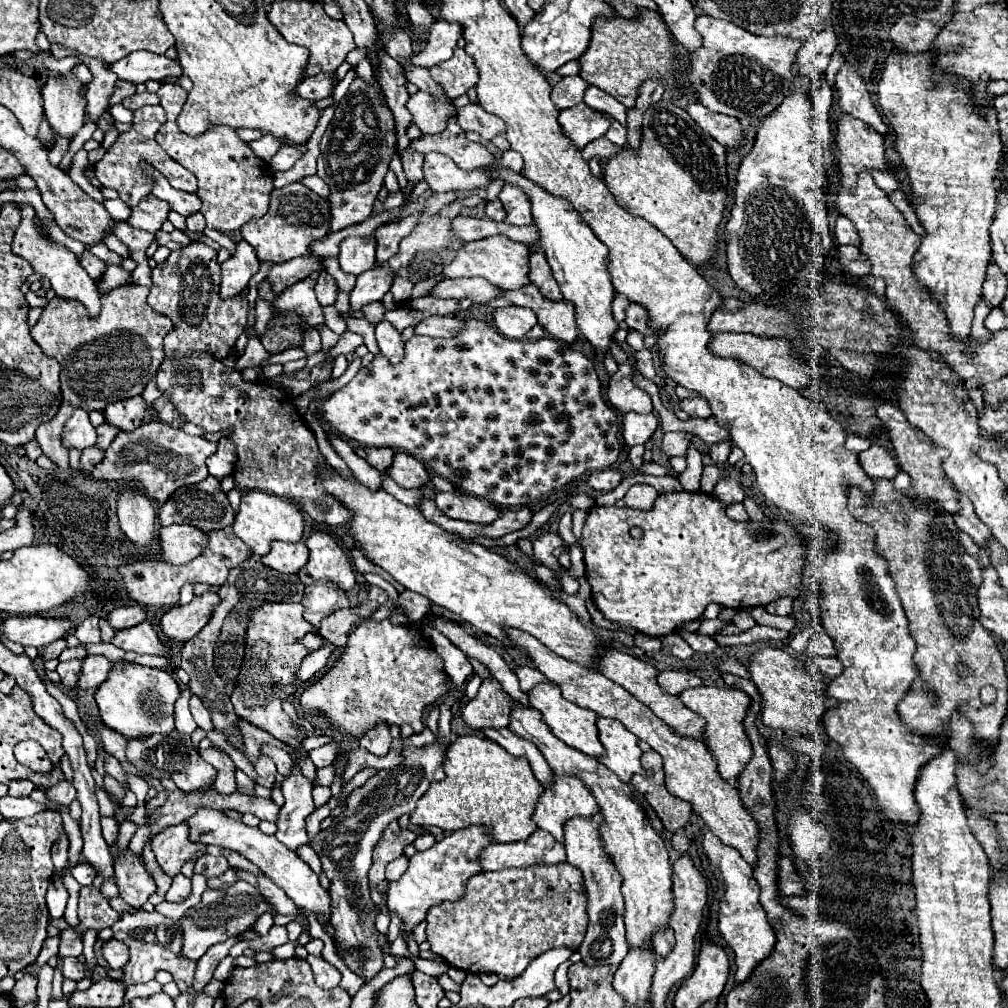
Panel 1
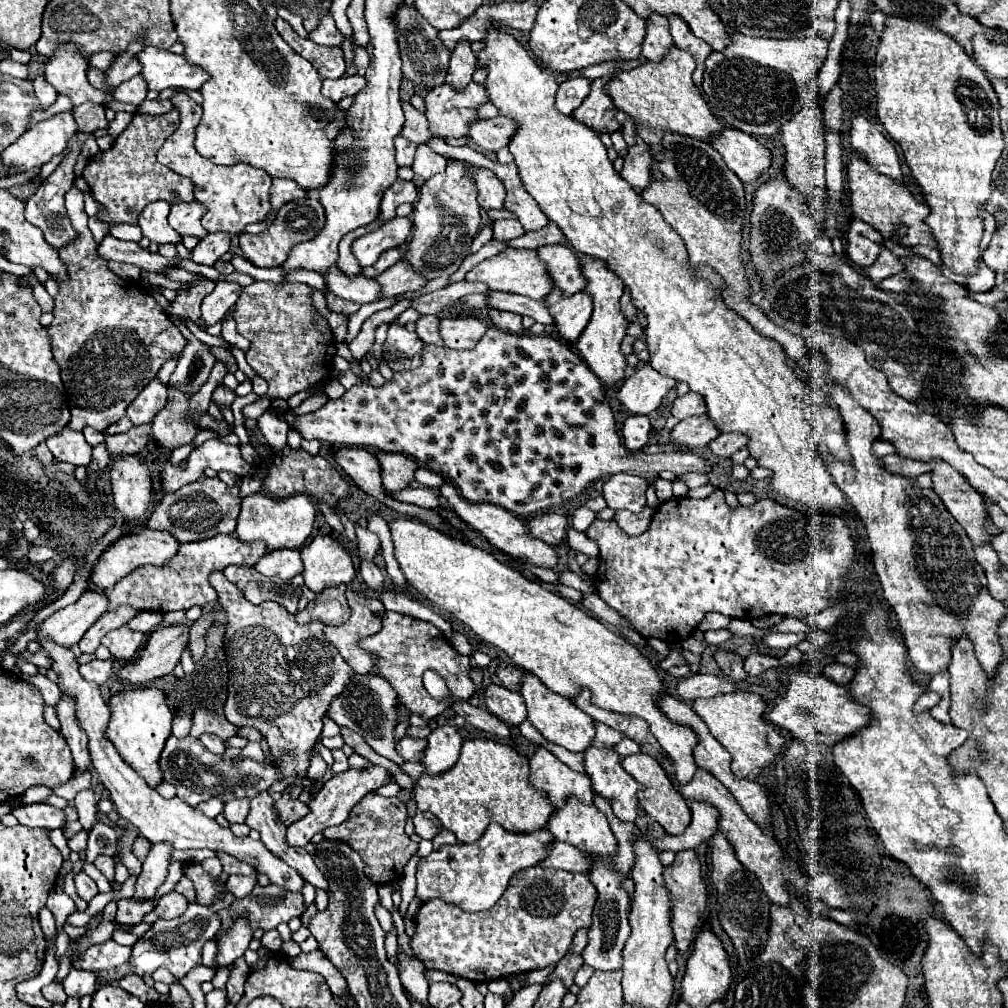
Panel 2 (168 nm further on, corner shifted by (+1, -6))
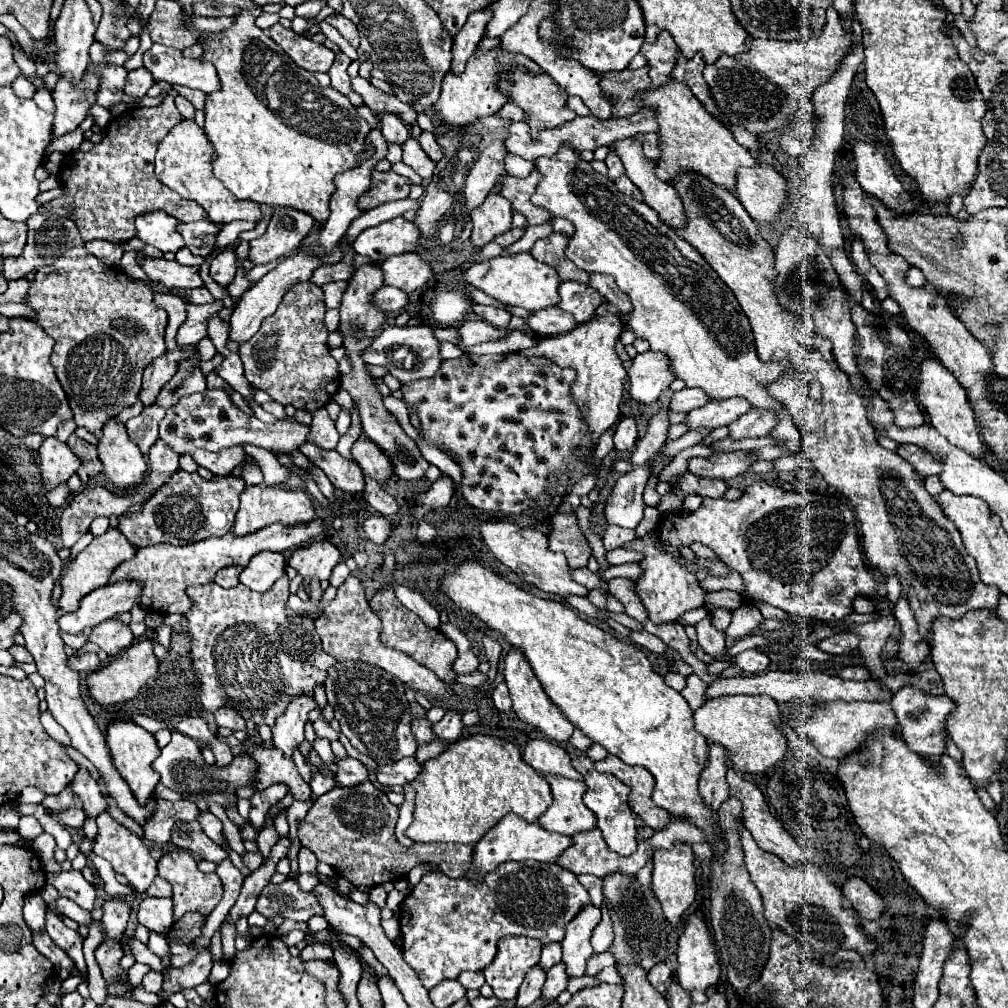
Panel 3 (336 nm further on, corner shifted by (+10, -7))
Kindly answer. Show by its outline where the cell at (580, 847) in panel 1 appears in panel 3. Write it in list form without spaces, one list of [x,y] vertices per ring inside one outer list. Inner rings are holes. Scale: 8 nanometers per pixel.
[[[551,774],[545,778],[553,792],[553,804],[545,810],[545,814],[541,814],[539,824],[551,832],[569,836],[595,828],[595,816],[591,816],[591,810],[581,800],[587,792],[587,784],[583,780],[569,780]]]

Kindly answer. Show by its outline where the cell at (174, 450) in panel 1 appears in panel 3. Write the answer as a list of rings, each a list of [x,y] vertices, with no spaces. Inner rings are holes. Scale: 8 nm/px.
[[[231,446],[231,448],[225,448],[223,452],[213,452],[213,454],[203,452],[203,450],[193,452],[193,460],[217,476],[229,474],[239,462],[243,462],[245,456],[247,456],[247,452],[243,450],[243,446]]]

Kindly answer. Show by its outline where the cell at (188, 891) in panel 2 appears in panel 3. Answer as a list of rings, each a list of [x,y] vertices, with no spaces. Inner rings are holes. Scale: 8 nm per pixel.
[[[157,876],[147,888],[147,896],[171,896],[171,884]]]

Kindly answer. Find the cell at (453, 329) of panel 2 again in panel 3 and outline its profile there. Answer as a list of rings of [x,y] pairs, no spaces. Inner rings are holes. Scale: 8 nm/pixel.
[[[469,320],[465,324],[461,324],[457,328],[457,332],[461,334],[461,350],[469,348],[469,346],[475,346],[479,342],[489,342],[489,340],[499,340],[499,338],[505,338],[511,334],[511,330],[501,330],[501,328],[495,328],[483,320]]]

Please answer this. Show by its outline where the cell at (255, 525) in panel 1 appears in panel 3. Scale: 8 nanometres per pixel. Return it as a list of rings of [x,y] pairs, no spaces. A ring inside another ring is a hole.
[[[247,486],[241,494],[241,506],[235,518],[233,532],[237,536],[245,536],[251,532],[257,532],[273,522],[281,524],[297,524],[297,522],[311,522],[315,518],[313,500],[305,490],[285,490],[277,486]]]

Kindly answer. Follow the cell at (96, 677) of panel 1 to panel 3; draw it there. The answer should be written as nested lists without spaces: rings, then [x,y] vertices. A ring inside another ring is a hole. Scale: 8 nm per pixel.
[[[85,652],[85,654],[81,654],[81,656],[73,654],[73,656],[69,656],[69,666],[71,666],[73,670],[81,672],[81,674],[87,674],[87,672],[97,670],[97,668],[101,666],[101,660],[97,658],[95,652]]]

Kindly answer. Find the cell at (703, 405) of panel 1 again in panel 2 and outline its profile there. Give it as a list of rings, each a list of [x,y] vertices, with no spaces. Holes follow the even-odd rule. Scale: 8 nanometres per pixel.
[[[686,393],[684,397],[678,397],[672,405],[672,415],[678,419],[688,419],[694,415],[706,415],[706,403],[696,393]]]

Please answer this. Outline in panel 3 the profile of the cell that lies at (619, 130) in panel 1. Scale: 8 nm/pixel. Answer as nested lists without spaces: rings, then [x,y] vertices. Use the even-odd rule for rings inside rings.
[[[609,152],[605,164],[607,164],[607,168],[609,168],[609,174],[607,174],[609,180],[615,182],[619,176],[623,176],[623,164],[621,164],[619,156],[613,156],[613,152]]]

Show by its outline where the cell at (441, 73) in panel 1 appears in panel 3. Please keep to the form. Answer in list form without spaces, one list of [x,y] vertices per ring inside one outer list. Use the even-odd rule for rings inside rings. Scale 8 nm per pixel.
[[[489,6],[475,10],[467,18],[461,32],[455,36],[455,40],[453,40],[453,64],[451,64],[453,74],[461,74],[465,70],[465,62],[475,52],[479,42],[483,40],[483,36],[485,36],[483,32],[485,32],[489,20],[491,20],[491,8]]]

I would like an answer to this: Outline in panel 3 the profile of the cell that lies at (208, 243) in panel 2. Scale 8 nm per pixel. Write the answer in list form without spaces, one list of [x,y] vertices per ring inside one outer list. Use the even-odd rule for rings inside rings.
[[[231,222],[225,224],[217,236],[217,248],[225,248],[225,246],[233,246],[237,242],[237,236],[245,230],[253,230],[257,226],[257,222]]]

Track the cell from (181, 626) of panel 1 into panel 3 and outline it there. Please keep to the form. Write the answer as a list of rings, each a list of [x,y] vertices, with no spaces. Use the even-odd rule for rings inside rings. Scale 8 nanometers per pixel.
[[[145,638],[137,644],[133,644],[129,650],[125,650],[123,654],[115,656],[109,664],[105,664],[103,668],[91,672],[85,682],[87,682],[87,690],[89,690],[89,696],[97,702],[97,704],[117,704],[117,702],[125,702],[125,700],[131,700],[139,688],[157,674],[157,658],[153,656],[153,640],[151,638]]]

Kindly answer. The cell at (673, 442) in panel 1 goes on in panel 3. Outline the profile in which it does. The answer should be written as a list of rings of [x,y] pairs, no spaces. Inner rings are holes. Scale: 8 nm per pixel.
[[[739,396],[725,398],[725,400],[709,400],[703,408],[691,410],[685,424],[689,424],[691,430],[729,426],[749,410],[751,410],[751,404]]]

